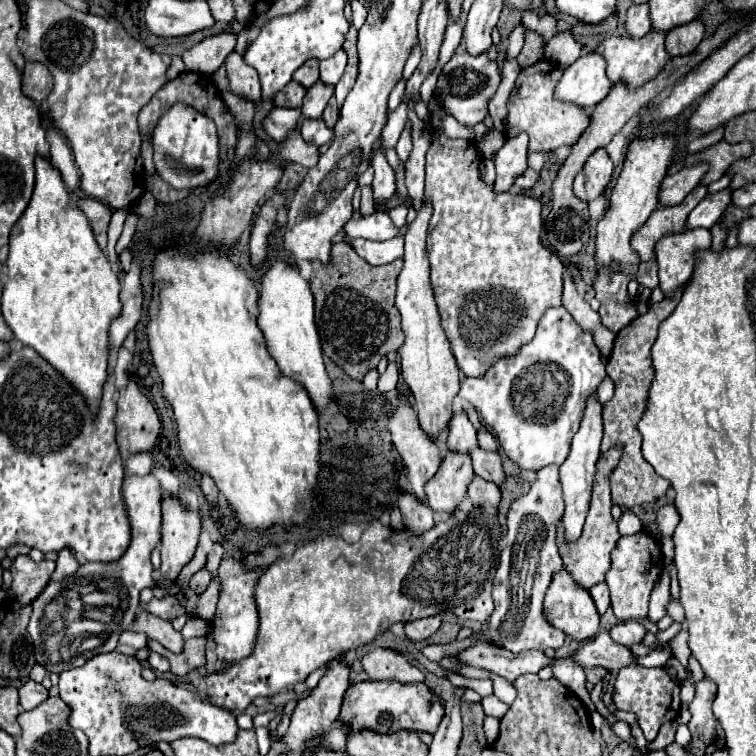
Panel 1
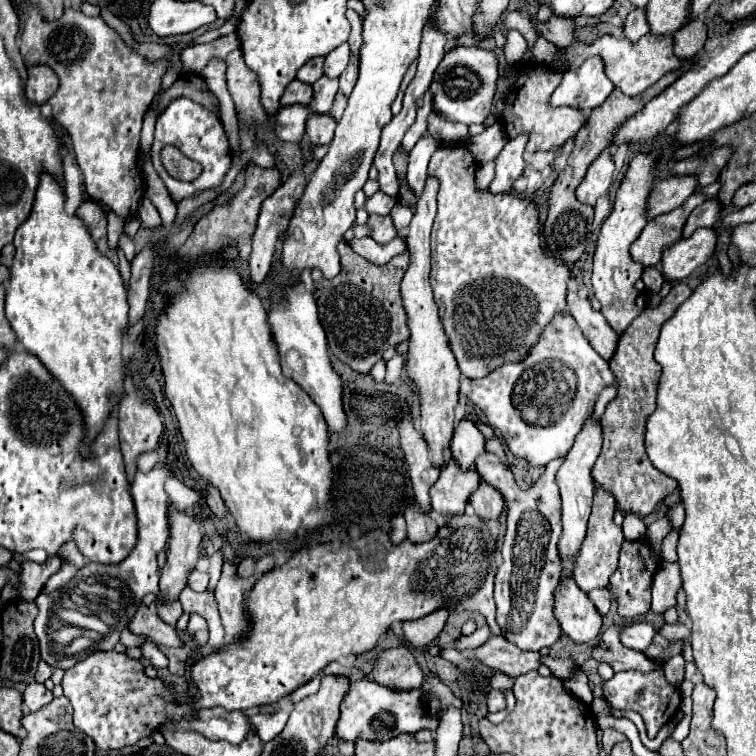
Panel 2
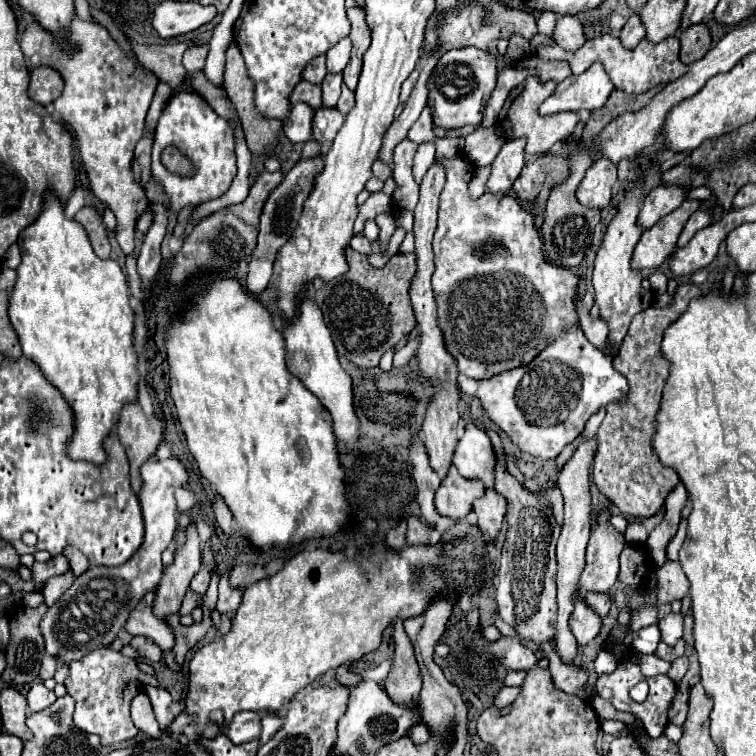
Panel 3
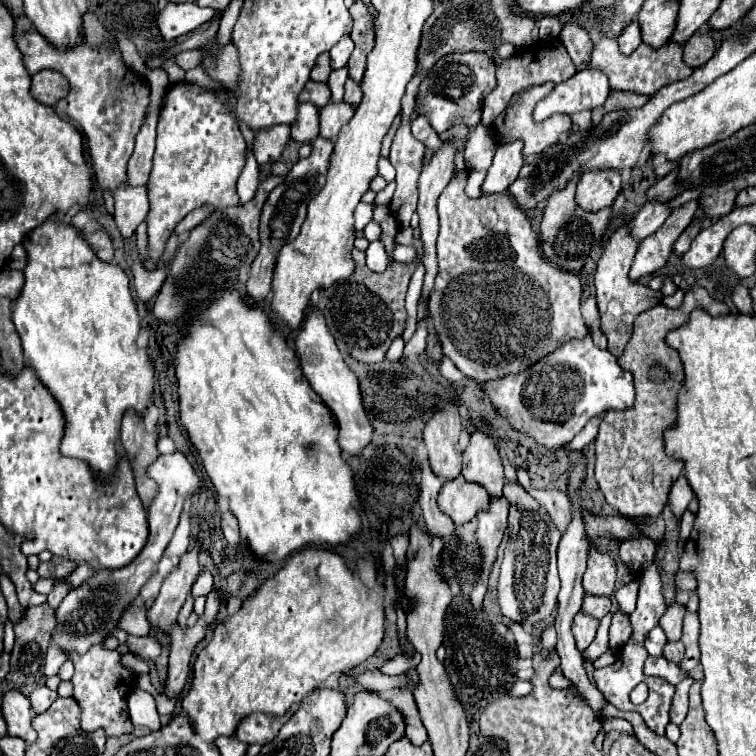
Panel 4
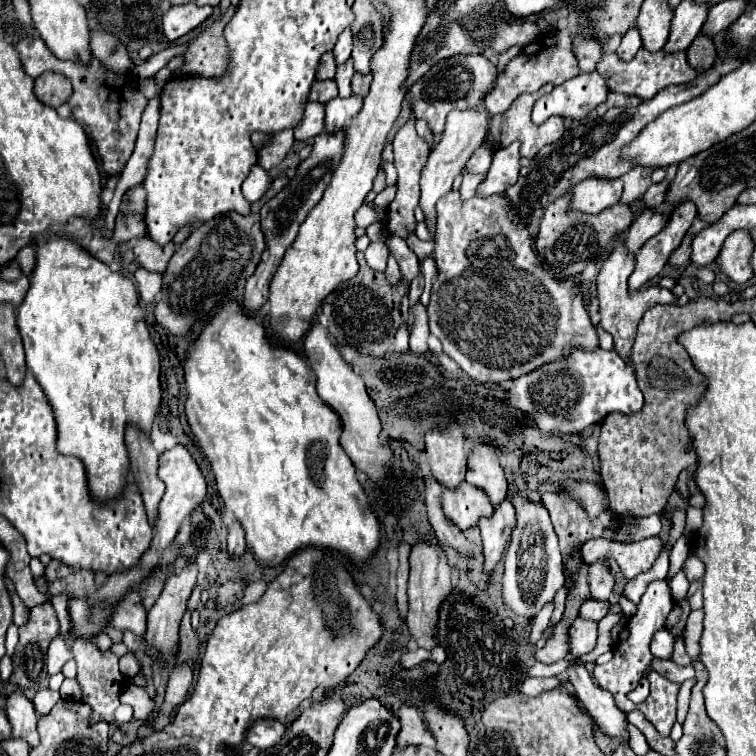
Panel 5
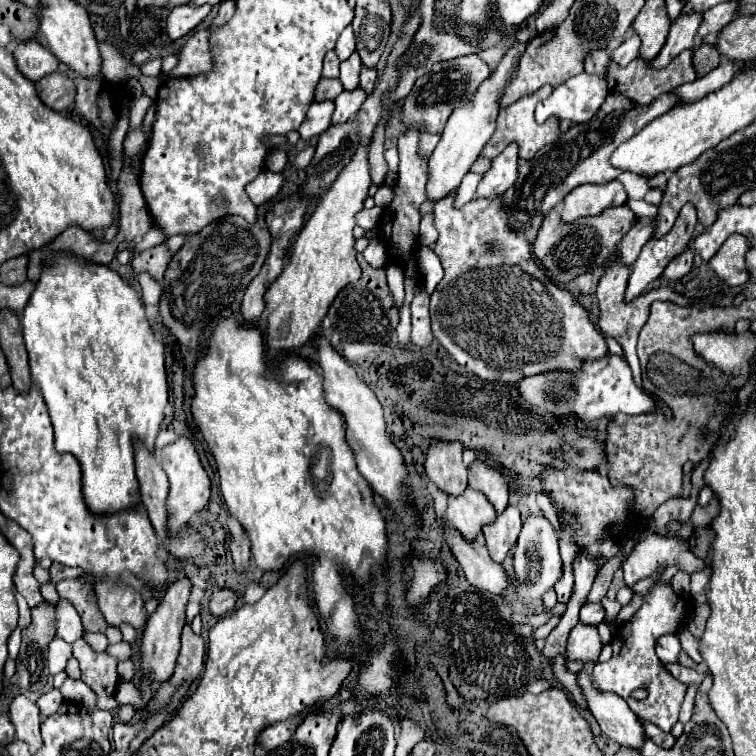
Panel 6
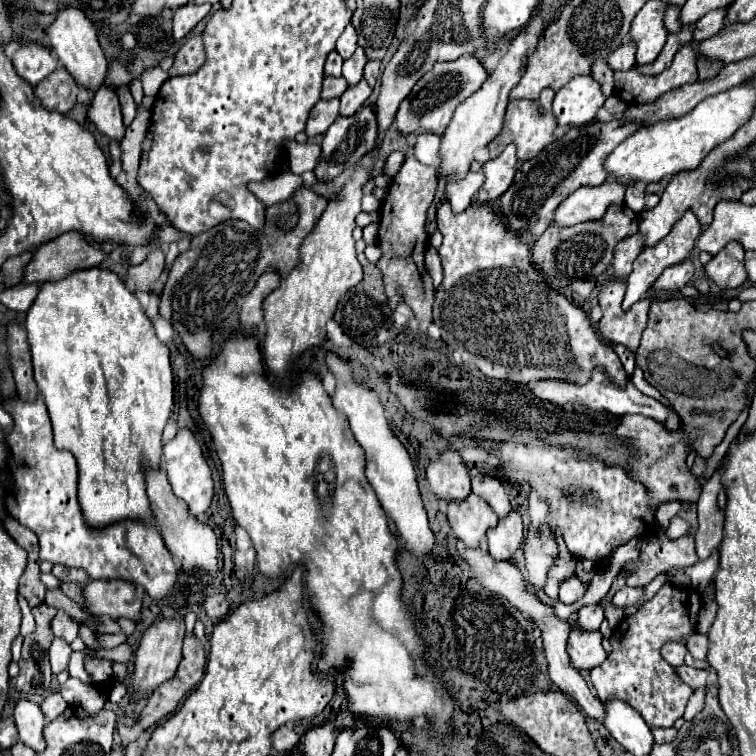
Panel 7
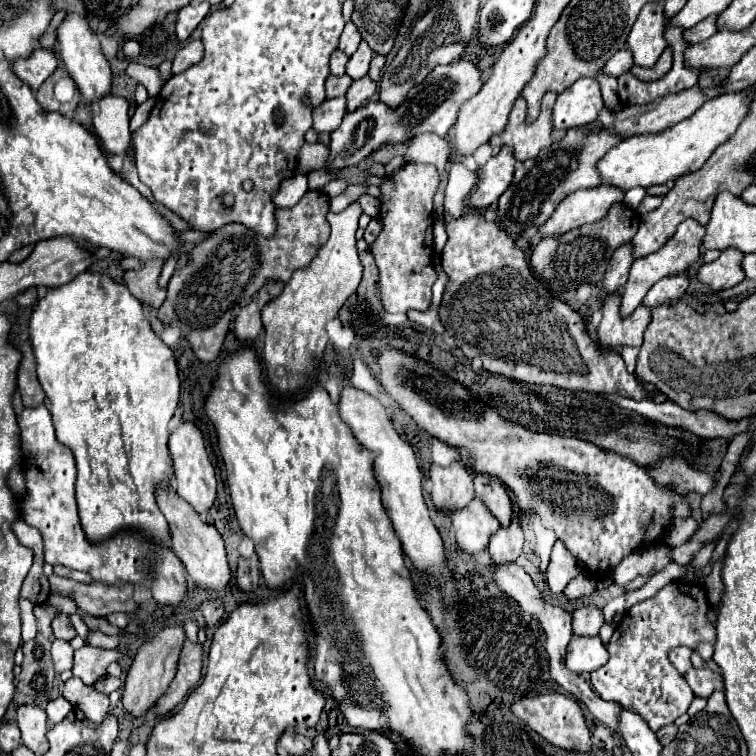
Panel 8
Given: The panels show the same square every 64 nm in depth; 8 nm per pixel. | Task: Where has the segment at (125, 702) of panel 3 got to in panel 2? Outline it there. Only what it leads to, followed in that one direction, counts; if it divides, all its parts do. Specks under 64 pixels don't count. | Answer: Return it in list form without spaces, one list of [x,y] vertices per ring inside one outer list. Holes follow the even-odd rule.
[[[94,652],[86,660],[74,664],[62,678],[64,696],[74,706],[74,724],[86,732],[98,752],[120,752],[124,746],[136,744],[140,738],[148,738],[162,724],[172,724],[180,732],[198,732],[208,740],[226,740],[240,744],[250,732],[250,720],[242,712],[228,712],[224,708],[198,708],[194,714],[192,704],[174,702],[176,694],[160,680],[148,678],[140,660],[126,654]]]

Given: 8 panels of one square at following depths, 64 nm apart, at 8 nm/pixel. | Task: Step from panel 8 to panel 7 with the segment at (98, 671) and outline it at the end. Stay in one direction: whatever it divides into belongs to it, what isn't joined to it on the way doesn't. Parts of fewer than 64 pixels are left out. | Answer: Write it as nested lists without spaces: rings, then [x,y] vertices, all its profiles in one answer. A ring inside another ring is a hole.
[[[124,642],[124,644],[120,644],[118,648],[110,648],[110,650],[98,650],[98,652],[90,652],[92,656],[96,656],[96,658],[106,658],[106,660],[112,660],[112,662],[128,662],[130,660],[130,656],[132,656],[132,650],[130,650],[130,646]],[[72,652],[68,672],[70,672],[70,676],[74,676],[74,678],[78,678],[82,682],[90,682],[90,676],[84,670],[84,654],[82,652]]]

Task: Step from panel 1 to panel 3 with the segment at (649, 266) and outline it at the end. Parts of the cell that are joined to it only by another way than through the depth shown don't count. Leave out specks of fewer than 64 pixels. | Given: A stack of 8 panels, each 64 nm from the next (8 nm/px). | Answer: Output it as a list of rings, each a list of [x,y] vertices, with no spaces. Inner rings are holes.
[[[652,272],[648,276],[648,282],[652,286],[652,290],[656,290],[658,294],[664,294],[666,292],[666,284],[668,284],[668,278],[662,274],[662,272]]]

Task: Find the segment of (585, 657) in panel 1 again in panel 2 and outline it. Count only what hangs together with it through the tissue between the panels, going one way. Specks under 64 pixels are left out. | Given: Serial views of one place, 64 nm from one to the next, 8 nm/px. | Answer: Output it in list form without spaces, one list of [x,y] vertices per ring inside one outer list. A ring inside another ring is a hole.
[[[614,626],[614,628],[604,630],[604,634],[598,640],[598,644],[590,652],[596,662],[610,664],[614,672],[620,672],[620,670],[642,670],[642,672],[650,672],[650,670],[662,668],[662,664],[650,662],[642,652],[636,652],[632,648],[622,646],[620,644],[620,638],[618,638],[618,632],[620,632],[620,626]]]

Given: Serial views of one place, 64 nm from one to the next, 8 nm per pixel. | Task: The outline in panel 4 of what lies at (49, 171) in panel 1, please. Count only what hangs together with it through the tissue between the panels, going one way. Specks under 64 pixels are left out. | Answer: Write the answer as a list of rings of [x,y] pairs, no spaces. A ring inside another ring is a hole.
[[[50,216],[44,224],[34,228],[22,240],[22,246],[26,248],[28,262],[24,268],[24,286],[12,306],[12,322],[22,340],[24,362],[36,370],[38,378],[48,386],[64,410],[66,432],[60,452],[68,458],[88,462],[98,476],[108,478],[116,470],[120,458],[118,438],[124,412],[128,408],[144,412],[148,400],[152,400],[154,388],[154,366],[150,356],[136,346],[140,318],[130,292],[130,280],[118,264],[102,262],[76,228],[58,224],[56,216]]]

